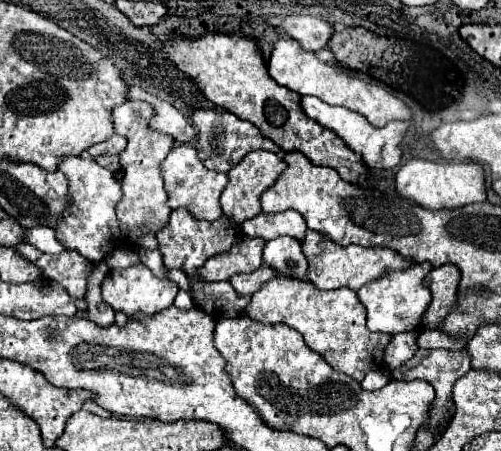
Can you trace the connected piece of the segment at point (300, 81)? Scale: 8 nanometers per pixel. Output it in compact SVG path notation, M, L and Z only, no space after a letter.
M279 38L275 42L271 58L269 58L269 74L277 84L281 84L297 94L311 94L311 96L321 98L323 102L355 110L361 116L365 116L369 120L369 124L373 124L373 126L385 126L391 120L411 120L411 110L399 98L389 94L383 86L349 76L345 72L345 68L341 68L337 64L327 64L327 62L317 60L317 56L313 52L303 50L297 44L297 40Z

